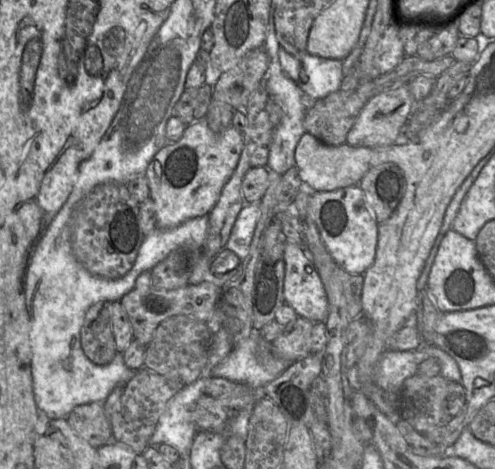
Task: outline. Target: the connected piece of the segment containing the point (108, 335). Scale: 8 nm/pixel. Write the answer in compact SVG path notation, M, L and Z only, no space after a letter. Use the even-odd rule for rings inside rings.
M111 301L99 302L86 311L80 330L80 343L85 356L95 365L109 364L117 354L112 330Z

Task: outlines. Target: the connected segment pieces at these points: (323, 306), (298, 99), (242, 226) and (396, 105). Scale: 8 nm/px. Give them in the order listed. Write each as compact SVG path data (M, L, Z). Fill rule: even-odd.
M285 242L284 298L299 317L324 322L328 301L320 275L308 250Z
M271 61L265 75L265 87L282 111L281 120L275 129L270 146L267 168L283 175L287 170L296 166L295 149L301 137L306 133L303 119L315 100L283 72L280 61Z
M247 204L242 208L234 223L226 248L233 251L241 260L249 254L253 234L260 217L259 204Z
M408 84L374 96L359 113L347 135L346 144L363 147L383 147L396 143L401 139L404 127L415 105L416 103L410 93Z

